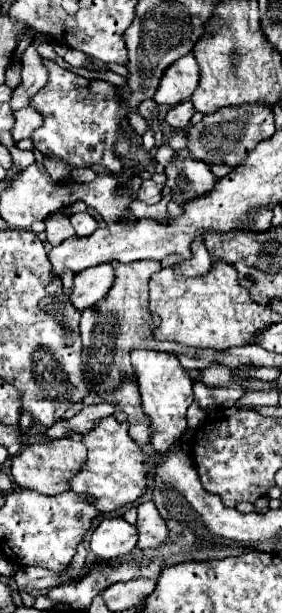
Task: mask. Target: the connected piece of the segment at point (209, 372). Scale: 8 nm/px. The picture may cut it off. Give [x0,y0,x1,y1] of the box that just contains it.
[202,364,232,386]

